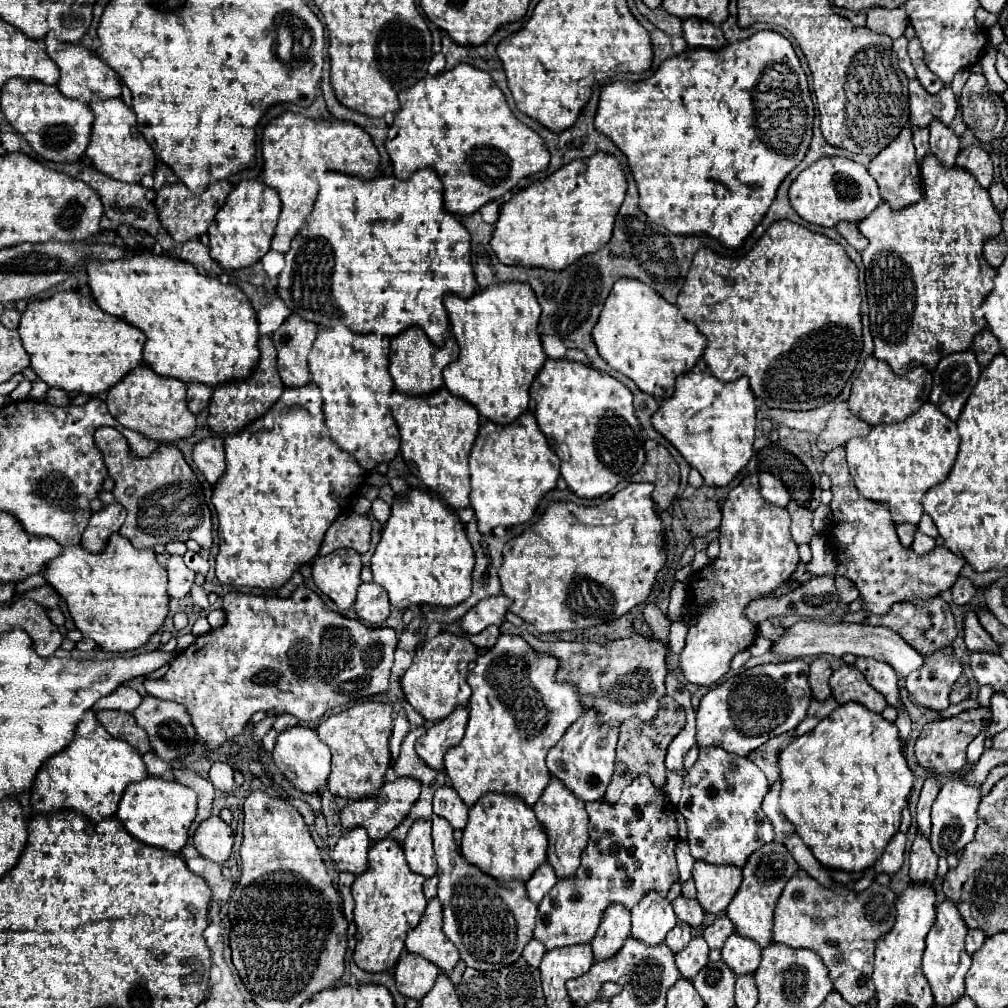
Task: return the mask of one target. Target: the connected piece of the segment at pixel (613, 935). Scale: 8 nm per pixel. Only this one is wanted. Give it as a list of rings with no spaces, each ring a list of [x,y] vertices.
[[[611,904],[603,914],[599,930],[591,940],[595,960],[611,958],[625,942],[631,932],[631,916],[623,904]]]

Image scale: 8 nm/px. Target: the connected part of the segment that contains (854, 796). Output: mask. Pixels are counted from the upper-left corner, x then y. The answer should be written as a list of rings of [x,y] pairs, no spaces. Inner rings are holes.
[[[857,702],[839,706],[811,732],[793,738],[793,742],[779,756],[779,768],[783,784],[783,814],[795,824],[795,832],[825,868],[845,872],[863,872],[881,858],[891,836],[899,832],[901,810],[907,806],[907,798],[915,782],[903,754],[897,726]]]

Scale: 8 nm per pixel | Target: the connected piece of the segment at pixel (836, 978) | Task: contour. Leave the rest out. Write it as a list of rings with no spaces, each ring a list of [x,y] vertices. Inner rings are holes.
[[[799,868],[783,888],[775,906],[773,940],[791,948],[809,948],[817,952],[829,968],[835,990],[851,1006],[869,1002],[875,994],[871,978],[875,940],[887,934],[895,924],[895,898],[897,896],[891,888],[877,882],[873,882],[865,892],[851,892],[845,884],[823,886]],[[857,954],[863,954],[863,964]]]

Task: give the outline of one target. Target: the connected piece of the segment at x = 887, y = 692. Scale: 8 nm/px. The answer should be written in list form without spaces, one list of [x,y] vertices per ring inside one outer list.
[[[859,656],[853,666],[859,668],[859,672],[865,674],[867,682],[877,692],[881,692],[891,706],[897,708],[897,704],[899,704],[899,686],[897,686],[897,680],[899,678],[897,678],[895,670],[889,664],[879,662],[879,660],[867,660],[867,658]]]

